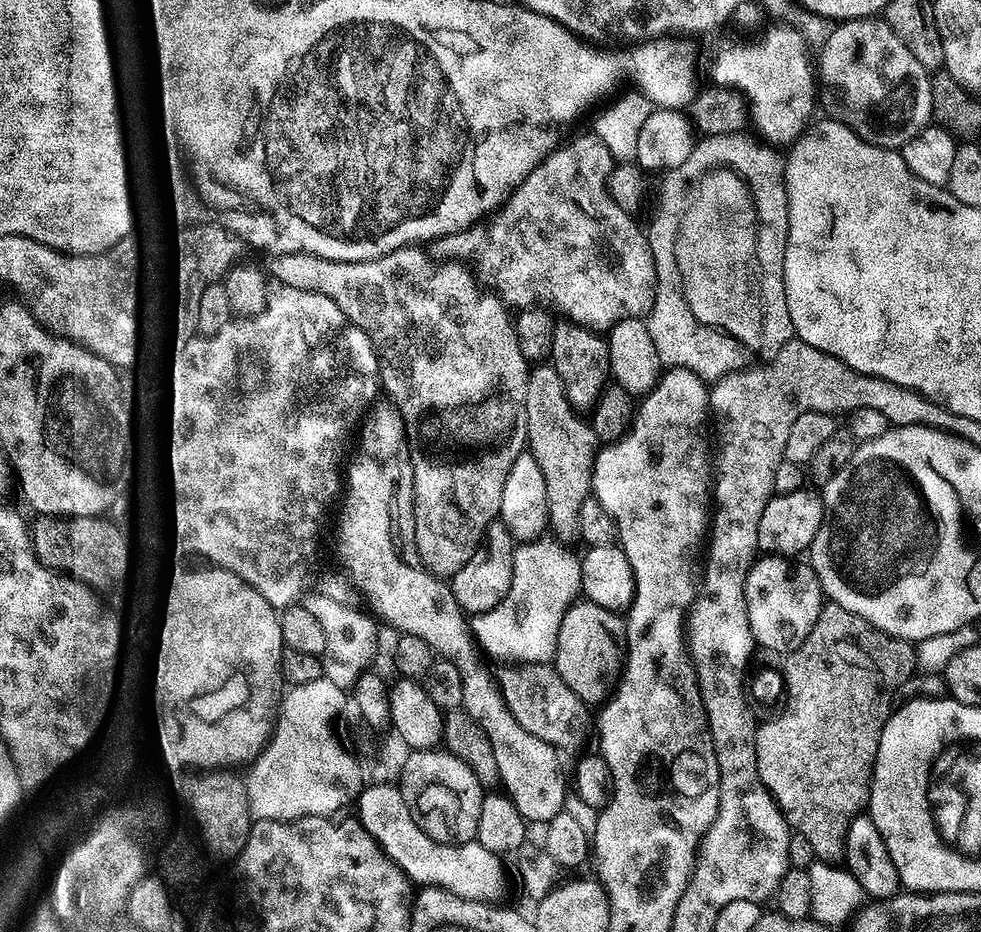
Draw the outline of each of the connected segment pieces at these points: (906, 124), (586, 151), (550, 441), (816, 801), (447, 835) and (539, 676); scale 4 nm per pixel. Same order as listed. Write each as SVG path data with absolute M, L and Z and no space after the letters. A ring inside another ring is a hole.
M865 18L862 20L846 20L835 25L836 28L828 36L828 41L824 44L824 49L820 52L820 60L818 56L818 84L822 89L822 100L828 103L827 115L831 119L839 120L841 124L845 124L850 130L854 130L854 134L858 134L868 144L873 144L879 148L895 148L903 149L906 142L910 142L910 138L914 138L922 129L929 127L932 120L932 103L930 102L930 90L932 89L932 81L930 79L929 69L922 66L922 62L918 62L918 58L914 58L914 54L910 54L910 50L906 50L906 46L902 42L902 38L898 38L898 34L894 34L894 30L890 30L887 20L883 18Z
M594 134L580 136L577 140L561 143L555 152L549 154L536 169L528 175L520 184L520 187L512 193L510 204L516 207L516 221L508 228L508 237L504 240L504 257L500 260L500 269L496 272L495 289L503 296L505 301L513 305L528 306L533 302L548 302L553 300L561 308L563 315L575 321L576 324L585 324L588 328L607 330L613 328L623 320L634 320L647 317L649 310L654 306L654 294L656 293L656 275L654 274L654 258L648 245L647 235L635 224L633 213L622 210L614 202L614 198L608 192L608 176L614 167L614 158L608 147Z
M540 362L529 371L526 390L528 415L527 447L542 466L548 490L548 522L561 541L572 542L580 535L578 513L592 491L592 467L596 461L598 441L592 425L584 420L568 397L564 379L551 363Z
M825 606L820 609L818 622L814 622L814 630L806 634L806 642L787 653L785 660L782 671L786 695L781 712L756 729L758 778L762 778L789 829L810 841L817 861L840 862L850 822L868 806L878 742L894 711L892 699L897 699L901 686L917 671L916 649L909 641L872 627L850 610Z
M447 750L435 753L432 760L432 777L428 785L414 796L414 808L422 821L424 831L432 835L435 840L442 840L445 844L467 844L473 839L482 804L486 795L480 779L474 774L466 762Z
M508 662L500 669L494 672L494 679L500 686L500 693L506 702L506 706L510 710L510 714L514 714L514 718L518 718L518 726L522 726L522 730L526 730L529 736L534 740L545 740L547 744L552 745L557 750L563 748L580 748L588 740L588 731L593 731L594 716L590 713L589 705L578 698L578 694L574 694L574 690L570 690L570 686L566 686L566 682L558 673L551 663L543 664L522 664L519 662Z

